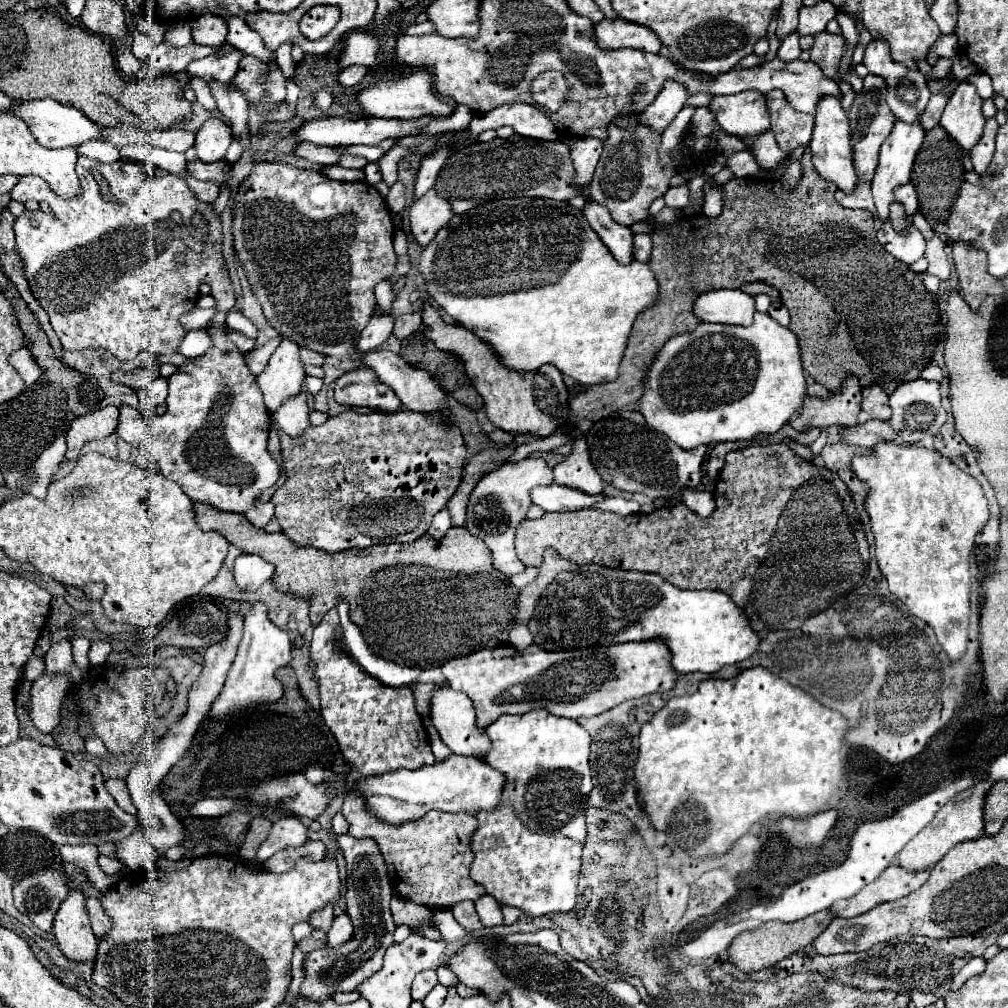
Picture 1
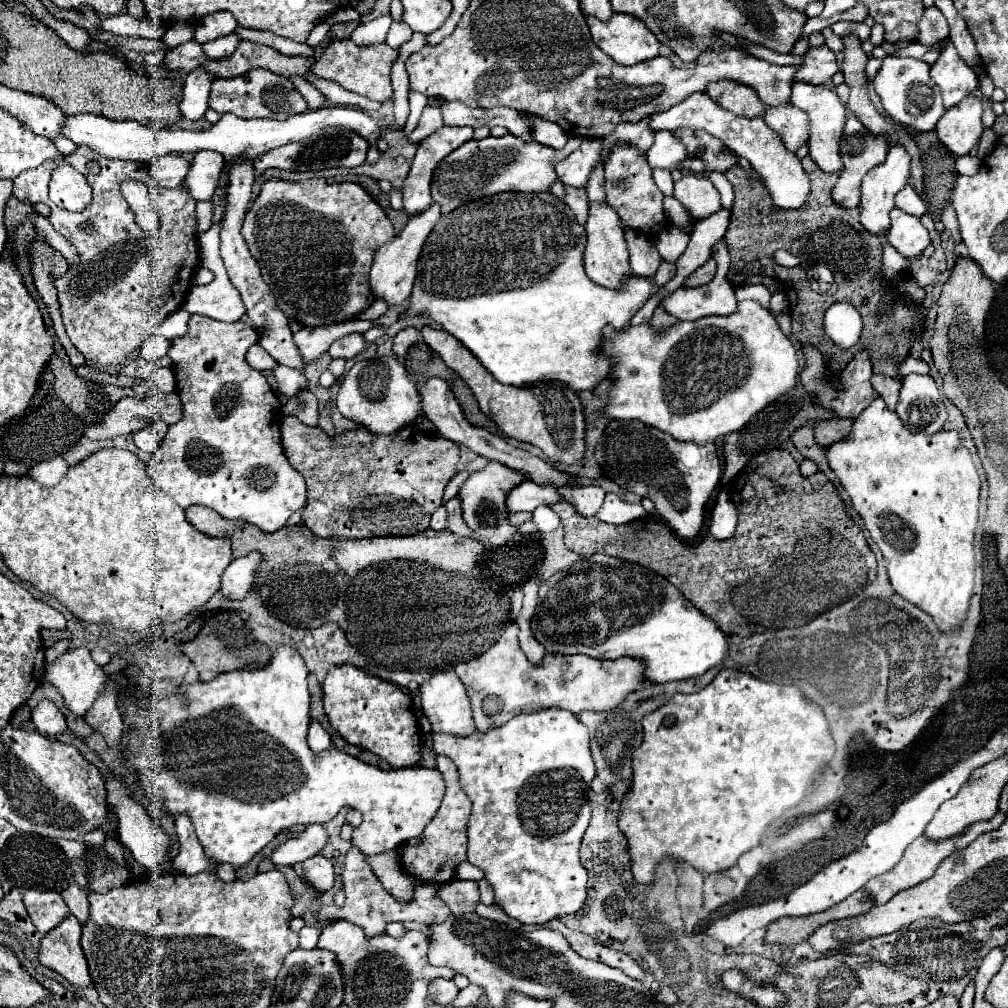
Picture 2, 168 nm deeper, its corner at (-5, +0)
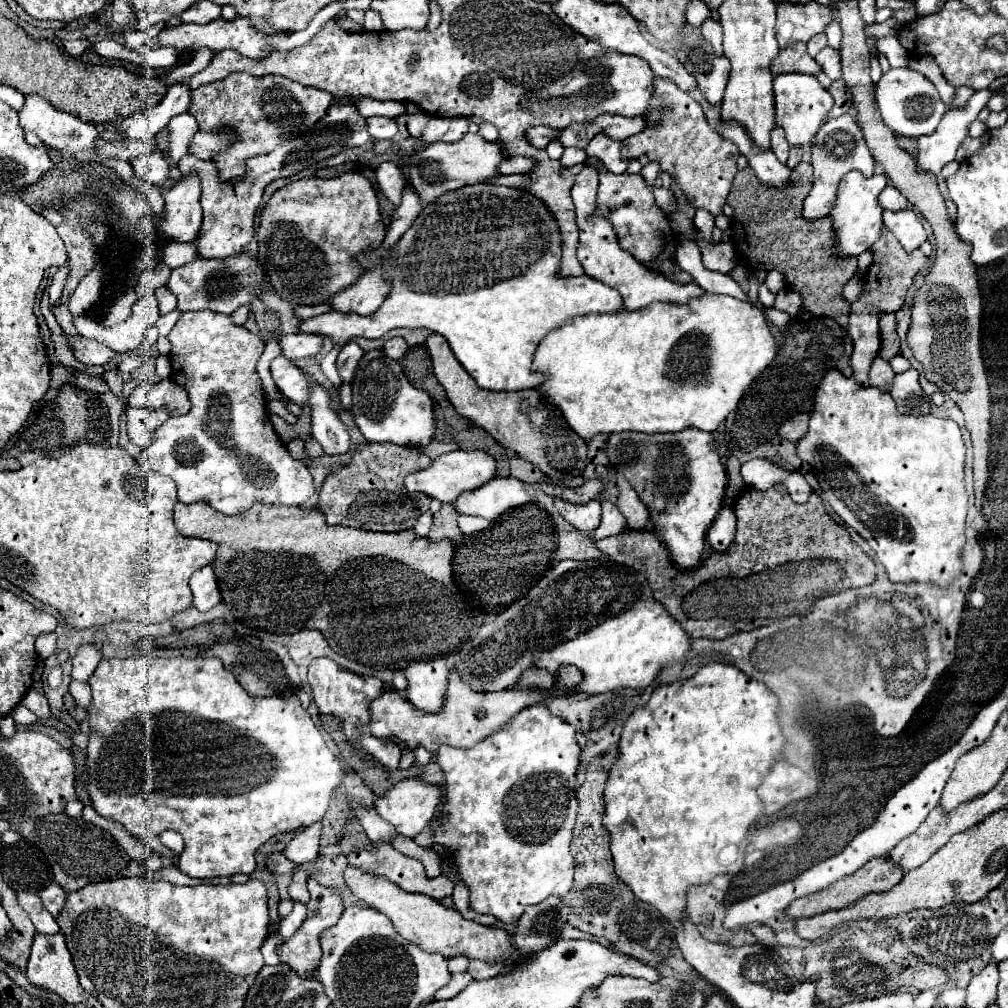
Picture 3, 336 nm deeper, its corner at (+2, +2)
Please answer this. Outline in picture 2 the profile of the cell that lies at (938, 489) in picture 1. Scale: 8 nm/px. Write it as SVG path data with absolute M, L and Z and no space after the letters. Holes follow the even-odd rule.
M875 399L853 423L853 431L847 439L833 443L827 449L827 459L841 485L851 497L853 509L863 517L871 539L879 545L883 559L887 561L887 573L893 589L933 617L937 629L943 635L957 635L967 619L969 599L973 593L973 569L975 569L975 527L979 519L979 491L981 481L971 461L969 451L963 447L957 431L941 431L925 437L913 435L897 417L889 411L883 399Z

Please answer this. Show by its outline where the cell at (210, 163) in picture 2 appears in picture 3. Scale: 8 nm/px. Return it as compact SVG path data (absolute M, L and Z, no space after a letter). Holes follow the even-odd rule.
M188 175L164 193L164 213L152 225L150 235L170 243L190 243L200 225L200 179L196 175Z

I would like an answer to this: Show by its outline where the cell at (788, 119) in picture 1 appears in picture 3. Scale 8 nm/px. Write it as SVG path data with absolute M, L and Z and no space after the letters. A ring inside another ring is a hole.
M774 127L772 129L772 151L774 151L774 155L778 157L780 163L788 161L788 149L790 149L790 145L788 145L788 141L784 137L784 129Z

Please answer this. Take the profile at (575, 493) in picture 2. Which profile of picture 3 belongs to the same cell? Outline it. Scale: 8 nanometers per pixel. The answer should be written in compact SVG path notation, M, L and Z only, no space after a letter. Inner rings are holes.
M556 499L558 513L578 531L588 533L600 525L600 503L592 501L586 505L572 505L562 499Z

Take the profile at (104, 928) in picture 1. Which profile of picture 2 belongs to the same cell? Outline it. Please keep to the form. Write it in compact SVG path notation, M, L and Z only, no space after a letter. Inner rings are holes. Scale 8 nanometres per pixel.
M75 883L69 885L69 889L63 891L63 899L67 901L69 905L69 913L75 915L81 923L87 921L87 915L89 915L89 905L87 905L87 893L77 887Z

